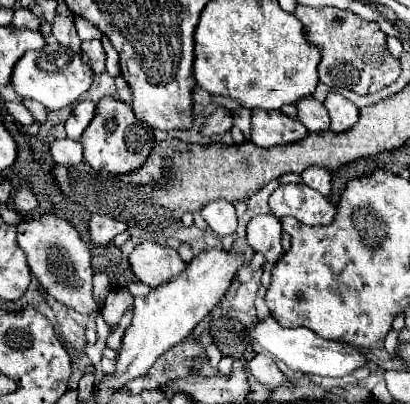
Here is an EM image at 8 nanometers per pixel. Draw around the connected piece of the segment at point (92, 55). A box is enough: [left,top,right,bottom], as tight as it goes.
[82,41,106,73]

